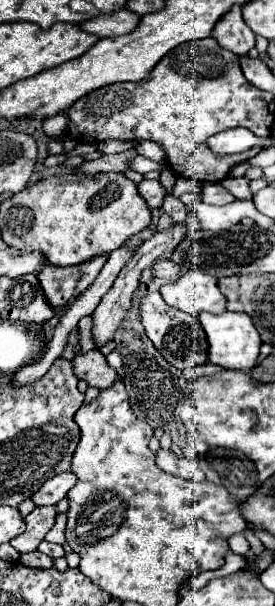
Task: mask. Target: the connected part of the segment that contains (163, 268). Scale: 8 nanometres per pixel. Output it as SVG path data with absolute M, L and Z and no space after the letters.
M164 257L158 259L158 261L152 265L154 277L160 277L160 279L176 279L176 277L180 275L180 271L182 271L180 265L176 265L174 261L164 259Z

